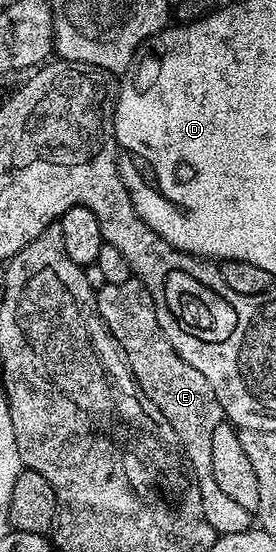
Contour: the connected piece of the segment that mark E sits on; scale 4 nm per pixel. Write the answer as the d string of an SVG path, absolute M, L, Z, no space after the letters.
M137 278L104 284L98 289L95 301L105 326L119 343L119 350L127 359L139 389L147 395L149 402L153 402L153 406L157 406L157 410L161 410L161 414L165 414L165 422L173 426L183 448L183 459L199 488L201 510L205 510L209 526L213 526L220 536L241 534L252 528L252 513L237 506L237 502L233 502L233 498L217 486L217 478L213 478L213 430L217 430L217 426L225 420L221 402L217 402L217 394L213 394L213 386L205 382L205 374L193 370L193 366L189 366L189 362L173 350L169 338L165 338L155 317L155 303L147 287Z

